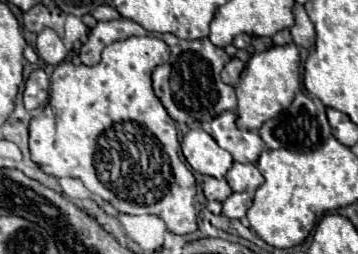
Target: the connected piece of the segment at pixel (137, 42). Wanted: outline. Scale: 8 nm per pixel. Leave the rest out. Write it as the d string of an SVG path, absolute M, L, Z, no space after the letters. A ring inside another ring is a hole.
M132 36L132 38L126 38L124 42L114 42L114 44L106 46L104 52L102 52L102 60L96 66L84 66L84 64L76 66L72 62L58 64L54 68L52 78L50 78L50 102L44 108L44 112L40 116L34 116L32 122L30 122L30 154L32 154L32 160L50 176L56 176L56 178L78 176L92 194L96 194L102 200L106 200L108 204L112 204L120 214L158 214L160 218L164 218L168 230L172 230L176 234L188 234L188 232L196 230L196 208L194 208L196 178L180 158L180 142L178 142L178 134L176 134L176 122L168 116L162 102L154 94L152 78L150 78L152 70L158 64L164 64L166 60L168 60L168 46L160 38L156 38L156 36Z

